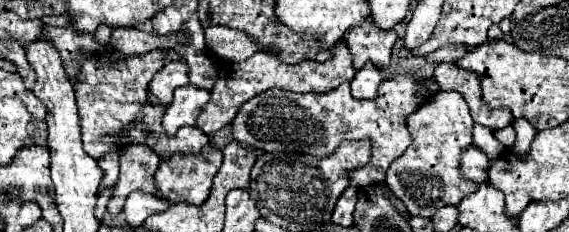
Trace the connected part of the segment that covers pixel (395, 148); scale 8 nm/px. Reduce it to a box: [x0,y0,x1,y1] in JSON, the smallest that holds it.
[232,74,420,186]

